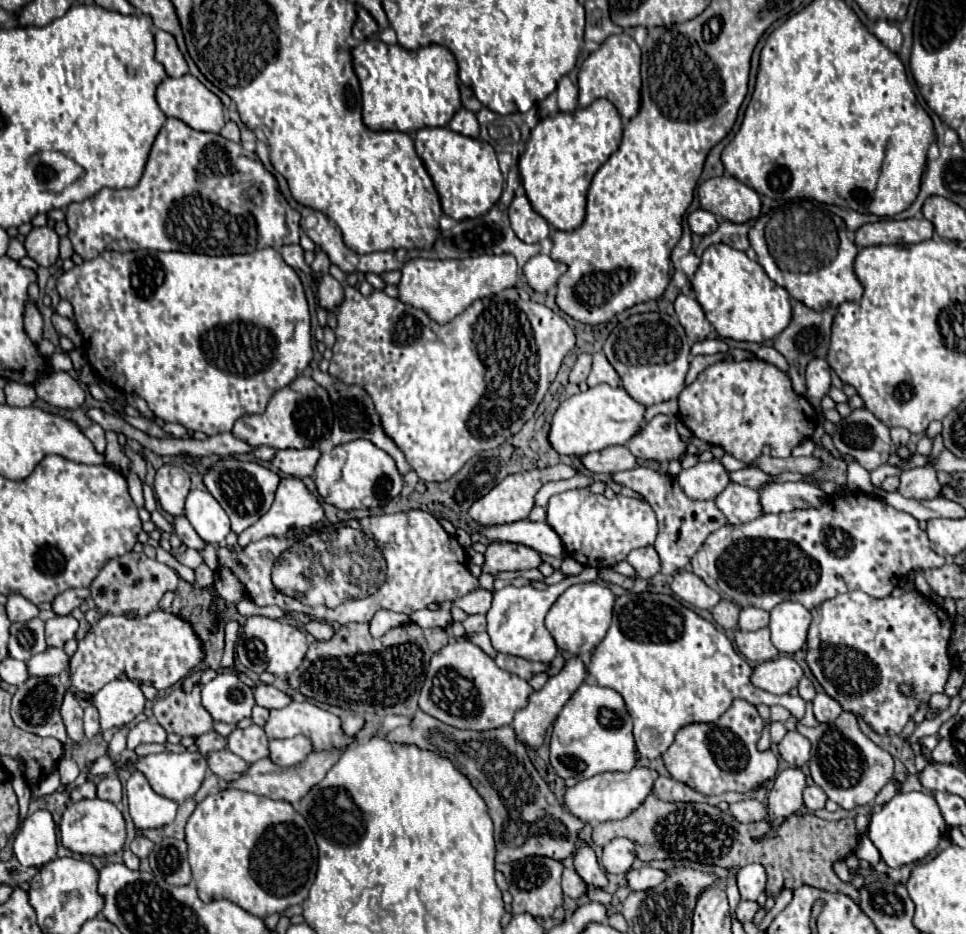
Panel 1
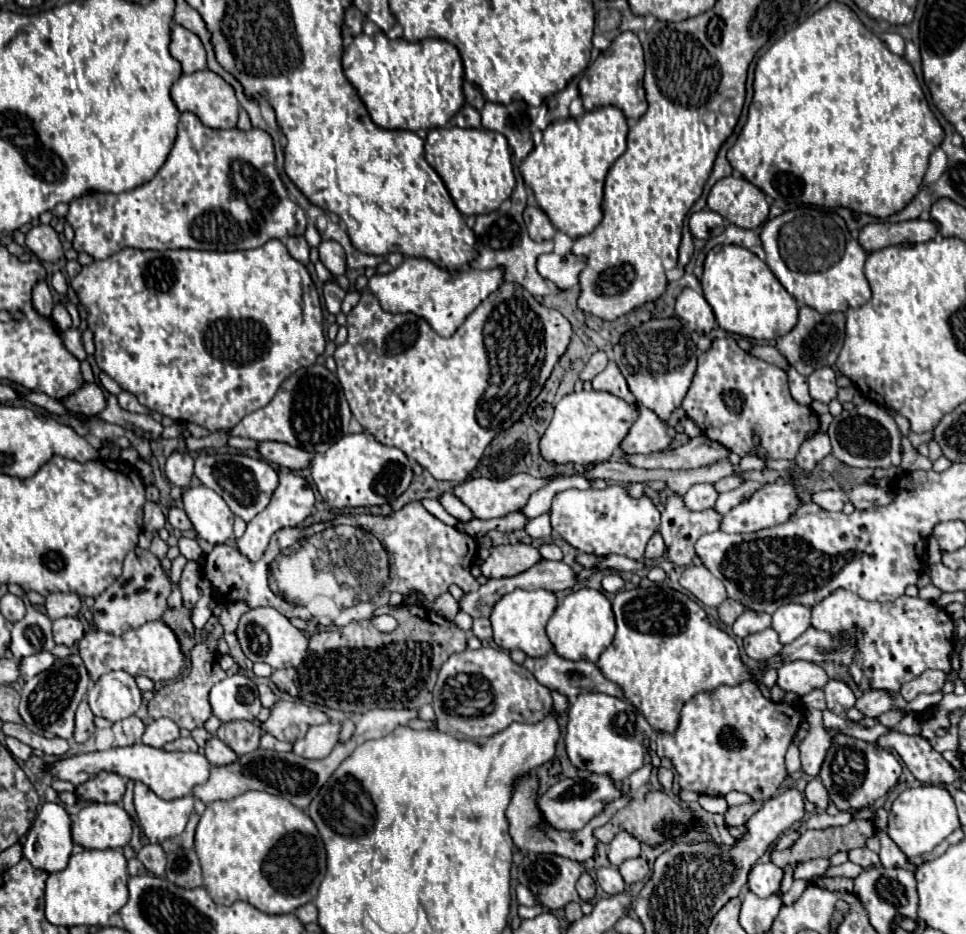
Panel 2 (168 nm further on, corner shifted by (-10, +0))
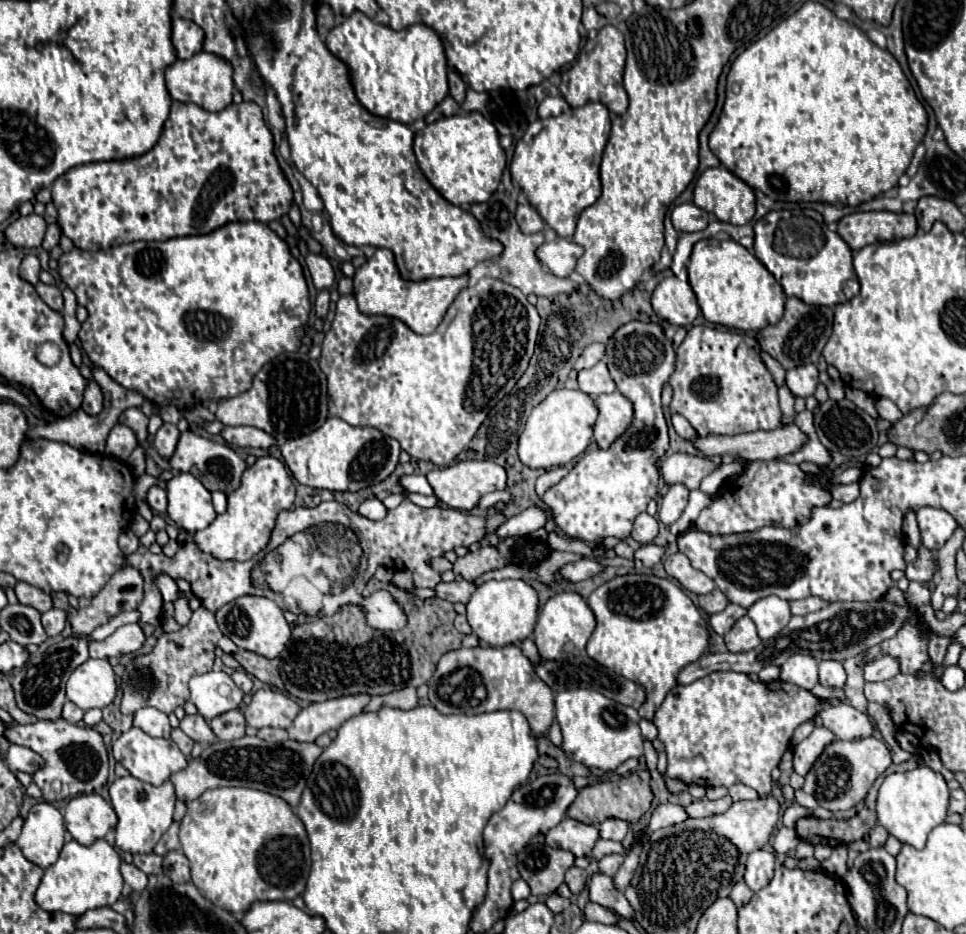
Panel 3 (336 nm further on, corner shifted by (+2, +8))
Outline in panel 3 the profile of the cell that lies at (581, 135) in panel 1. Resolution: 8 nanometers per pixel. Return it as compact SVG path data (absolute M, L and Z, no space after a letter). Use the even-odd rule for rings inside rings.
M587 102L557 118L535 120L515 146L511 160L513 182L519 184L541 218L561 238L573 236L579 214L601 196L599 164L609 132L609 110L601 102Z

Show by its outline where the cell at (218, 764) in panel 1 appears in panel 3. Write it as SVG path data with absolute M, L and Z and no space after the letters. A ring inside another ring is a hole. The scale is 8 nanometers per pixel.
M185 714L185 718L179 722L179 728L189 738L193 738L199 744L211 744L211 742L215 742L215 734L211 732L209 724L199 714L195 714L195 716L187 716Z

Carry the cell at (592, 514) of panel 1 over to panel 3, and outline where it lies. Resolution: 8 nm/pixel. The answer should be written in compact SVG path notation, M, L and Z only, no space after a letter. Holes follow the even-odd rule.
M637 320L621 326L607 342L605 362L617 390L633 404L633 420L625 434L607 450L597 448L585 452L573 470L543 496L559 530L569 538L581 538L589 544L607 536L625 540L631 534L637 514L647 508L649 500L657 498L657 462L669 450L661 388L675 368L675 350L671 340L663 334L663 328Z

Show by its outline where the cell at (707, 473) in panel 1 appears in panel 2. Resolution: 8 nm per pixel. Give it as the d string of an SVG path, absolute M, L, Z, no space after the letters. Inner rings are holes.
M693 484L685 492L683 500L685 500L687 508L697 512L697 510L705 510L705 508L715 506L717 496L719 496L719 492L717 492L717 488L713 484Z

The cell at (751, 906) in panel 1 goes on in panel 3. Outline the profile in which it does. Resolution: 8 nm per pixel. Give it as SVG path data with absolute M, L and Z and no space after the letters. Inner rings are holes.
M737 882L737 884L733 886L731 894L729 894L729 898L735 902L737 908L741 908L743 904L747 904L747 902L751 900L751 896L753 896L753 892L749 890L749 886L747 886L745 882Z

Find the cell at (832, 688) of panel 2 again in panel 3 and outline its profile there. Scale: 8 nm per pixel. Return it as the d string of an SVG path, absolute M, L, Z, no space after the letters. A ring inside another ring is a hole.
M825 660L819 662L819 684L823 686L845 686L845 670L839 660Z

